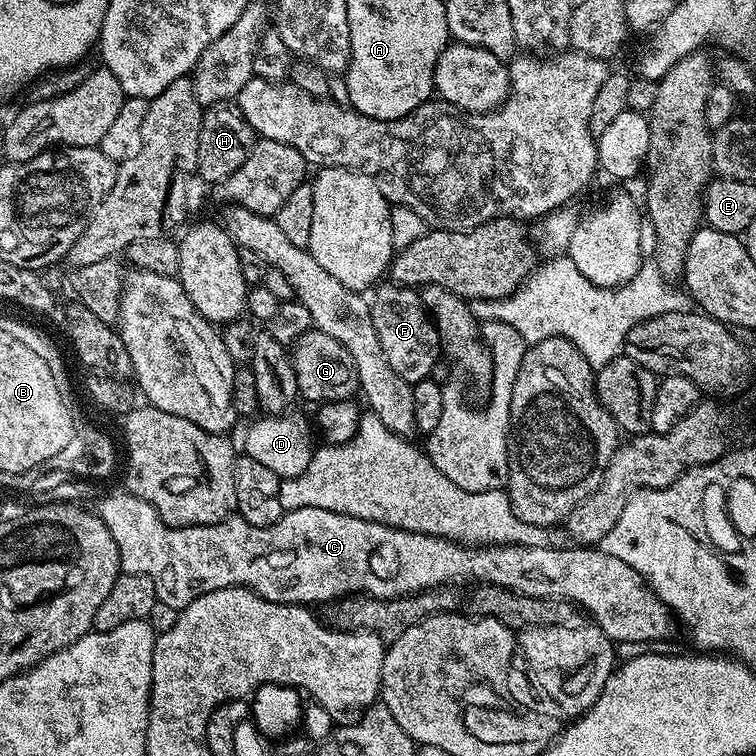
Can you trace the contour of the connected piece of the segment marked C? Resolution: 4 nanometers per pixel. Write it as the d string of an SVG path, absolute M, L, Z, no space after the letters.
M119 491L110 493L101 502L100 508L98 507L98 515L102 518L106 530L110 530L114 542L118 542L121 569L127 574L138 574L139 576L150 578L154 582L157 601L163 607L165 604L166 607L173 608L173 610L185 608L187 604L194 602L194 598L202 598L202 594L210 594L214 590L222 590L223 588L249 588L257 596L266 598L270 602L313 606L312 604L324 604L327 600L336 602L341 598L347 598L353 594L374 596L377 600L394 600L397 596L410 596L417 592L427 592L429 588L448 586L456 582L452 580L476 580L472 582L500 584L512 592L521 592L527 596L541 596L544 600L558 600L561 602L573 600L574 603L581 604L593 616L589 617L594 621L596 627L604 631L616 644L621 644L622 642L638 642L639 644L651 645L653 643L652 640L666 639L672 632L672 624L674 625L673 613L658 598L658 594L652 589L652 585L645 580L644 576L638 574L638 570L626 566L626 562L622 562L622 558L614 558L610 554L600 551L599 547L596 546L569 546L562 550L531 548L530 546L518 546L517 544L505 544L503 546L465 546L453 540L442 540L439 536L427 536L421 532L403 532L400 528L391 528L378 522L354 518L350 514L338 514L334 510L318 510L314 506L306 506L293 512L285 512L284 515L278 518L278 522L274 522L268 528L250 526L250 522L243 520L239 514L227 516L225 520L217 524L194 526L193 528L172 528L156 513L156 508L153 504L146 502L142 498L138 498L130 491Z

